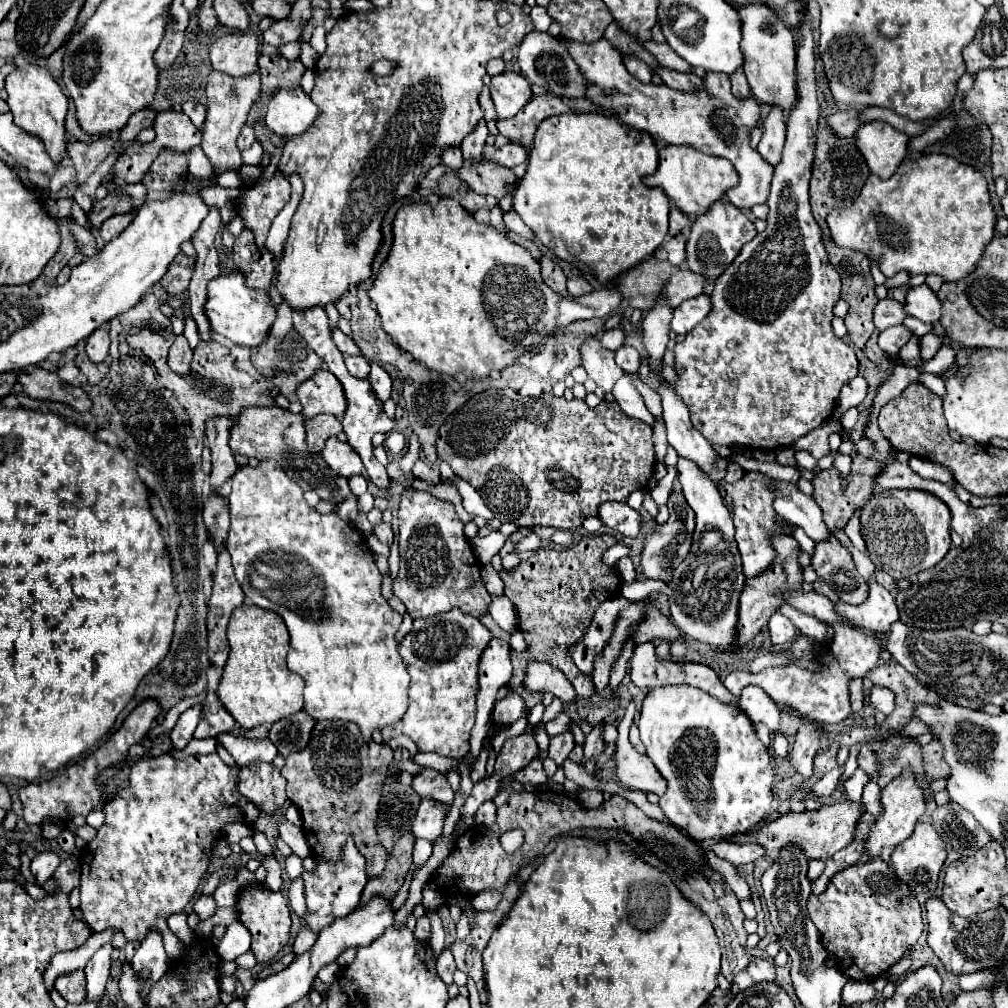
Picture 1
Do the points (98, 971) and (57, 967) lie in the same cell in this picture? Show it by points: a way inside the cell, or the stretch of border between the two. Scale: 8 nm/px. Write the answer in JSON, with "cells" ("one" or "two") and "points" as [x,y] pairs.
{"cells":"two","points":[[83,970],[86,966],[86,963],[95,955],[95,952],[97,952],[97,950],[100,950],[105,944],[108,944],[111,941]]}

